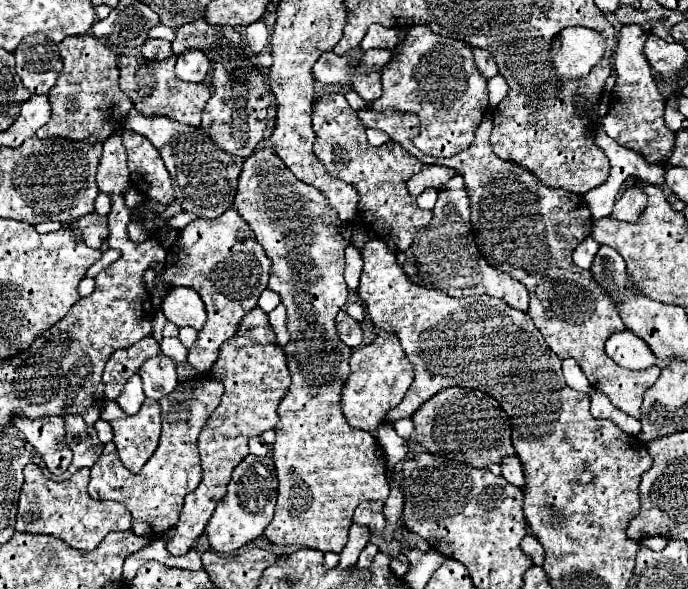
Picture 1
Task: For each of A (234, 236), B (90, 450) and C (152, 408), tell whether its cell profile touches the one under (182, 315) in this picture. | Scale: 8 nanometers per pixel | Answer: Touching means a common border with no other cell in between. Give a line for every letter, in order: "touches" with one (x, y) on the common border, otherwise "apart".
A: touches (199, 296)
B: apart
C: apart

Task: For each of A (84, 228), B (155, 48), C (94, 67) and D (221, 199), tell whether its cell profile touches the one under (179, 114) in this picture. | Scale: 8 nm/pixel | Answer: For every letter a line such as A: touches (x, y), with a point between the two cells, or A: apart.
A: apart
B: touches (156, 60)
C: touches (119, 85)
D: touches (167, 116)

